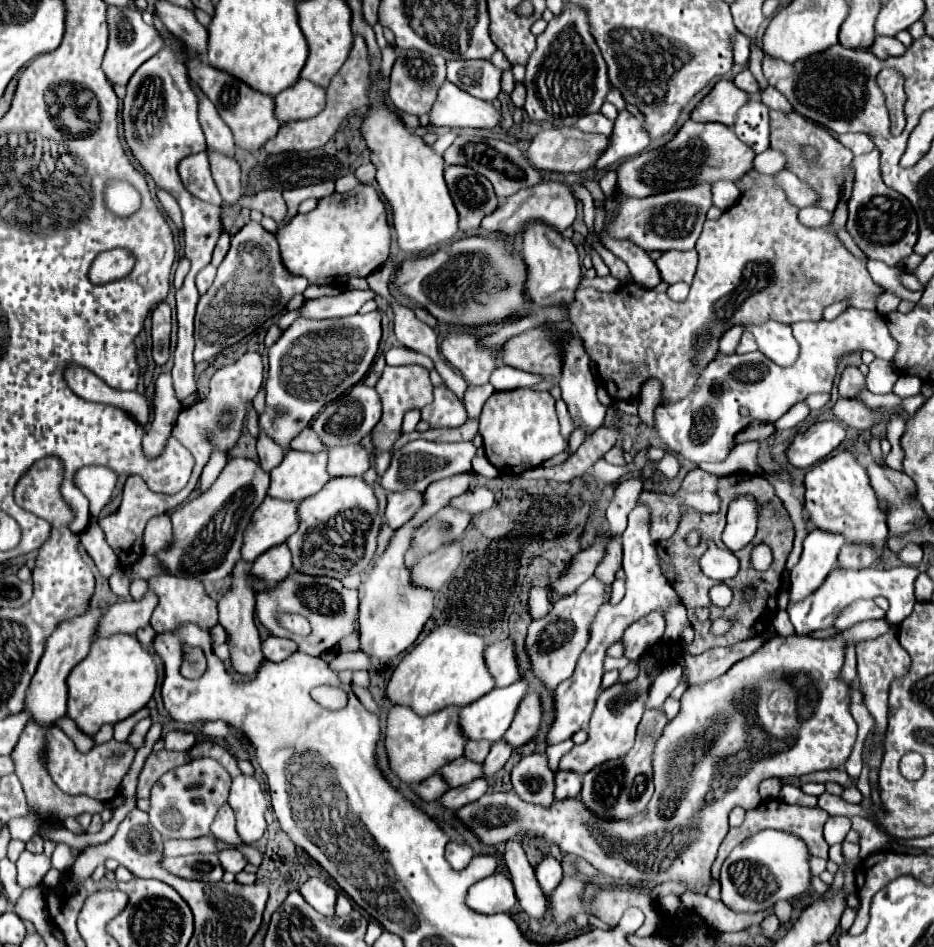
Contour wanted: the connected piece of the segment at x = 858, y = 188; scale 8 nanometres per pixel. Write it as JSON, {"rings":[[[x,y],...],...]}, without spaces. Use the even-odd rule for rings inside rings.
{"rings":[[[875,149],[867,156],[859,156],[857,160],[857,180],[847,202],[847,230],[853,236],[855,244],[867,254],[867,258],[897,266],[903,258],[913,254],[913,246],[917,242],[917,216],[905,196],[885,186],[881,176],[880,157],[880,152]]]}

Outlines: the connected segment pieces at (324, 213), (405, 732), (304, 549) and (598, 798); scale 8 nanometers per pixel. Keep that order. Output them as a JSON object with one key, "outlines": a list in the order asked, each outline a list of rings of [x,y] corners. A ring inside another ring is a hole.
{"outlines":[[[[361,184],[351,194],[333,192],[321,198],[309,214],[297,214],[277,232],[281,260],[295,276],[305,276],[309,284],[343,286],[351,276],[367,278],[389,256],[391,228],[385,206],[373,186]]],[[[393,706],[387,718],[385,730],[385,748],[389,756],[391,770],[407,784],[419,784],[427,776],[439,772],[443,764],[465,754],[465,746],[469,738],[463,734],[459,726],[461,706],[447,706],[429,716],[417,716],[409,706]]],[[[341,476],[331,478],[319,494],[305,498],[299,504],[299,530],[287,540],[291,554],[293,554],[293,568],[303,574],[311,576],[331,576],[331,578],[345,578],[347,574],[357,574],[365,570],[377,550],[377,536],[383,526],[383,518],[377,512],[379,500],[375,496],[373,486],[369,486],[359,476]]],[[[651,708],[643,714],[639,728],[637,728],[637,738],[635,746],[627,756],[619,760],[607,760],[599,768],[587,772],[583,776],[583,790],[581,790],[581,800],[593,810],[599,812],[599,816],[605,818],[627,818],[635,812],[645,810],[651,794],[653,794],[653,768],[651,768],[651,756],[655,750],[655,740],[663,734],[663,728],[667,726],[669,718],[661,708]]]]}

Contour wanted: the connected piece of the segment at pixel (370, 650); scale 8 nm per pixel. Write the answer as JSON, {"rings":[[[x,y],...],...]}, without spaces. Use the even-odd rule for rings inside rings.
{"rings":[[[459,474],[451,476],[447,480],[439,480],[431,484],[423,494],[423,508],[407,522],[403,528],[399,528],[387,550],[377,556],[371,566],[367,568],[367,578],[363,582],[363,590],[359,592],[359,642],[361,652],[367,656],[377,658],[395,658],[401,652],[405,652],[421,634],[425,622],[431,618],[435,610],[435,590],[415,586],[411,582],[411,568],[405,566],[405,552],[413,546],[413,534],[419,526],[423,526],[431,516],[435,516],[443,506],[451,502],[451,498],[463,494],[471,484],[471,474]]]}

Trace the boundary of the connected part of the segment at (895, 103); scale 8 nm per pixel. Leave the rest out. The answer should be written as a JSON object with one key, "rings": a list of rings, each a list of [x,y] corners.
{"rings":[[[883,68],[877,76],[879,88],[885,92],[887,108],[891,116],[891,133],[899,135],[905,128],[905,92],[903,92],[903,76],[891,68]]]}

